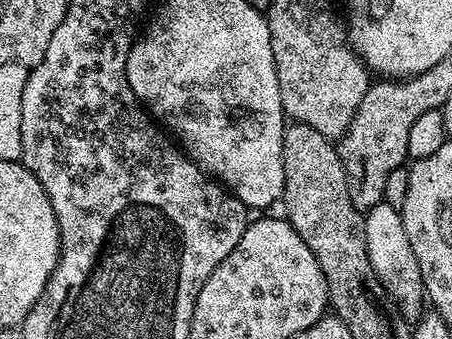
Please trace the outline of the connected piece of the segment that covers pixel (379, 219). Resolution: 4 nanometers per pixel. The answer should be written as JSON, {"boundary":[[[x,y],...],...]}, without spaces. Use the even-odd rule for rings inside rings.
{"boundary":[[[377,206],[373,210],[369,210],[359,220],[359,231],[363,234],[364,252],[367,255],[368,267],[371,269],[372,275],[378,282],[378,285],[383,288],[384,293],[388,297],[393,296],[394,300],[399,304],[397,305],[398,311],[404,319],[418,319],[423,310],[421,309],[421,302],[424,303],[425,300],[424,290],[422,289],[418,264],[415,263],[410,244],[407,243],[404,236],[403,228],[397,226],[394,211],[387,206]]]}

